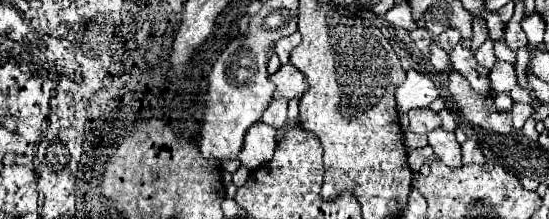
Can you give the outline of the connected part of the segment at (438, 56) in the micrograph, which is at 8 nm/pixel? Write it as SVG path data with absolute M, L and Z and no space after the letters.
M431 44L429 50L431 50L429 62L433 64L433 68L435 70L447 70L449 68L449 56L447 56L447 52L441 50L437 44Z

